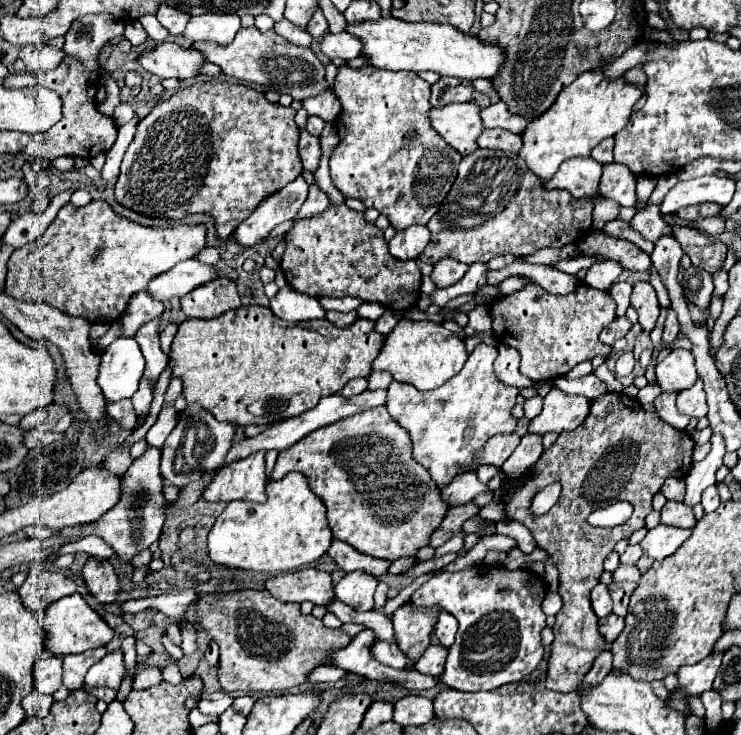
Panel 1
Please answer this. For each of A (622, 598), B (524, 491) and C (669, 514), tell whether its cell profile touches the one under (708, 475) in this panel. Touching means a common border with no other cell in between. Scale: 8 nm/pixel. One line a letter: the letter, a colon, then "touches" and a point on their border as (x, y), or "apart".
A: apart
B: touches (688, 471)
C: touches (687, 505)

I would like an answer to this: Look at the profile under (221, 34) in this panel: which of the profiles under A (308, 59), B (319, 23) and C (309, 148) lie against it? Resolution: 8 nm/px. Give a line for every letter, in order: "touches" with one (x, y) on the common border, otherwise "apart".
A: touches (217, 42)
B: apart
C: apart

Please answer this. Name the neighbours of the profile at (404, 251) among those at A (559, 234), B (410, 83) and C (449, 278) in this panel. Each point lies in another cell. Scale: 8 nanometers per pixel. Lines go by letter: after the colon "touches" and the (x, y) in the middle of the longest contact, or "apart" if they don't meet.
A: touches (428, 243)
B: touches (411, 226)
C: apart

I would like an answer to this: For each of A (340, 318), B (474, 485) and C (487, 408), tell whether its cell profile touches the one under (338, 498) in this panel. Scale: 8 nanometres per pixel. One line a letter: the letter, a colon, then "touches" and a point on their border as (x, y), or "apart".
A: apart
B: touches (443, 498)
C: touches (412, 447)

